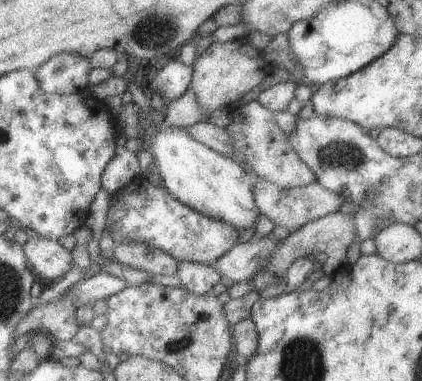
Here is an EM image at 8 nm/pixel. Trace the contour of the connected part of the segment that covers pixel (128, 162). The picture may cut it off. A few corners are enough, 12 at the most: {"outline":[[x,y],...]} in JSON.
{"outline":[[120,134],[100,177],[108,195],[138,178],[136,152]]}

